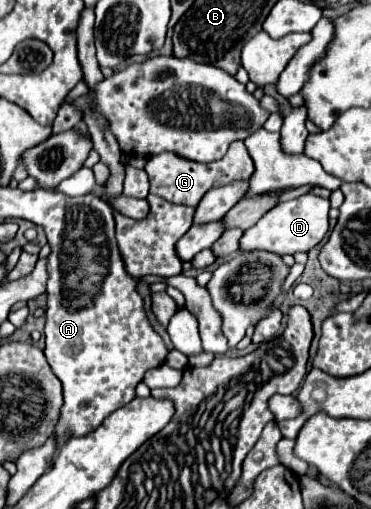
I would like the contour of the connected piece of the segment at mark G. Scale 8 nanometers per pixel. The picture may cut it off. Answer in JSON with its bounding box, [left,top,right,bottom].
[145,141,253,207]

